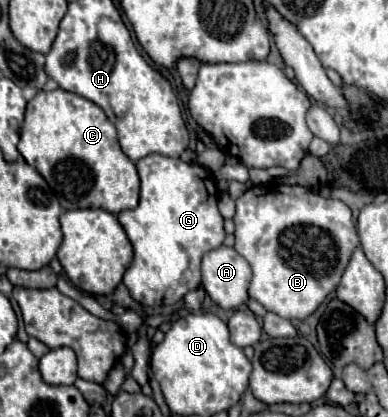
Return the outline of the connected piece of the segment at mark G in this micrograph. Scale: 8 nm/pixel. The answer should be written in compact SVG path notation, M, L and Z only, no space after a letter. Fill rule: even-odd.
M165 155L139 159L137 171L141 177L139 205L119 213L119 223L135 251L123 285L141 305L173 305L181 301L187 291L201 285L203 255L221 247L225 239L223 217L217 209L217 181L209 169Z

